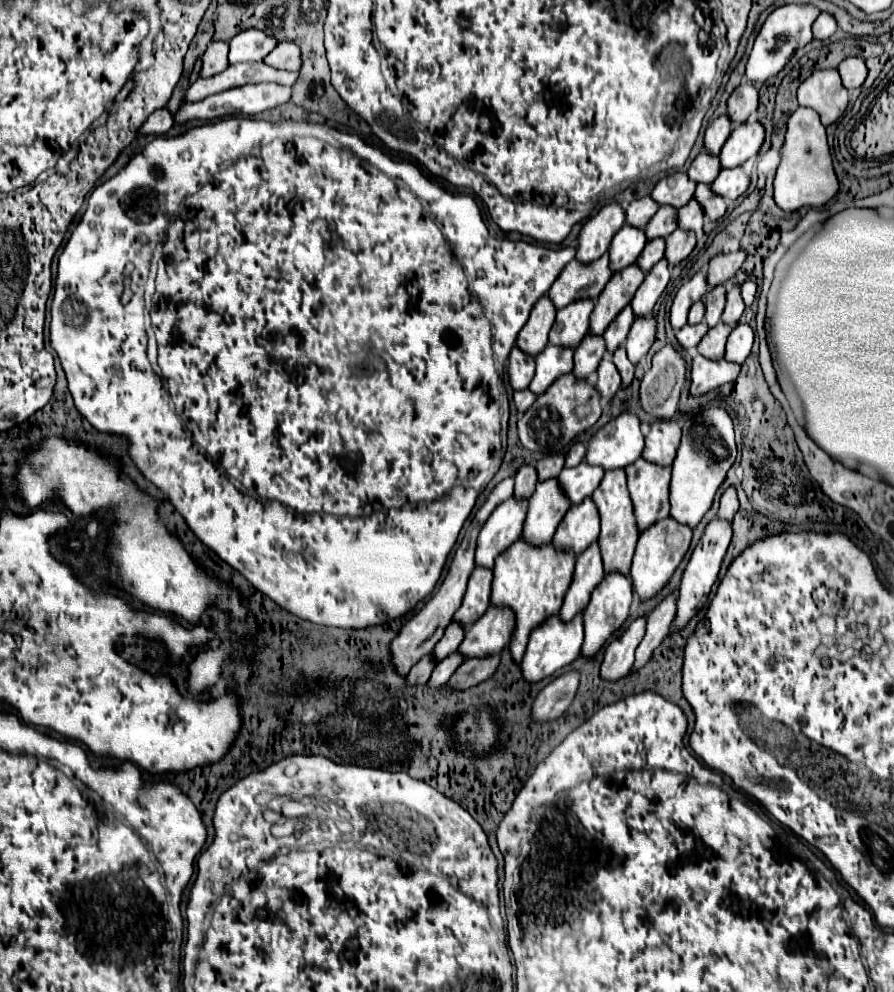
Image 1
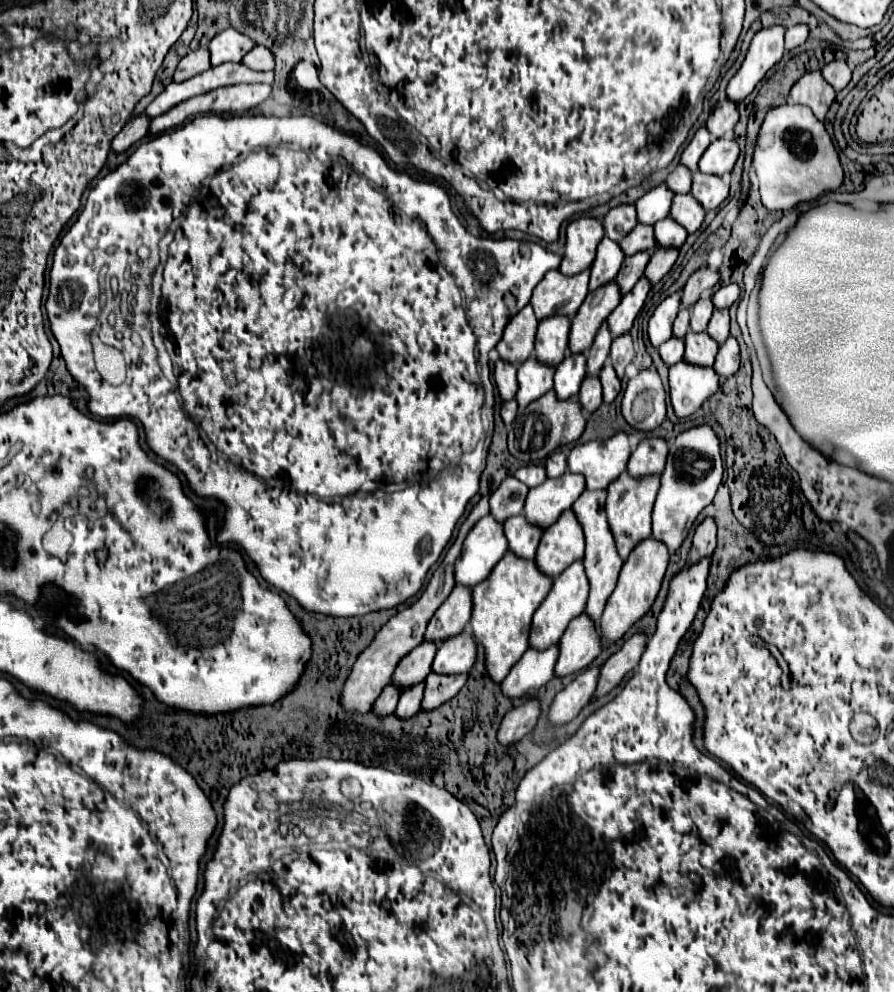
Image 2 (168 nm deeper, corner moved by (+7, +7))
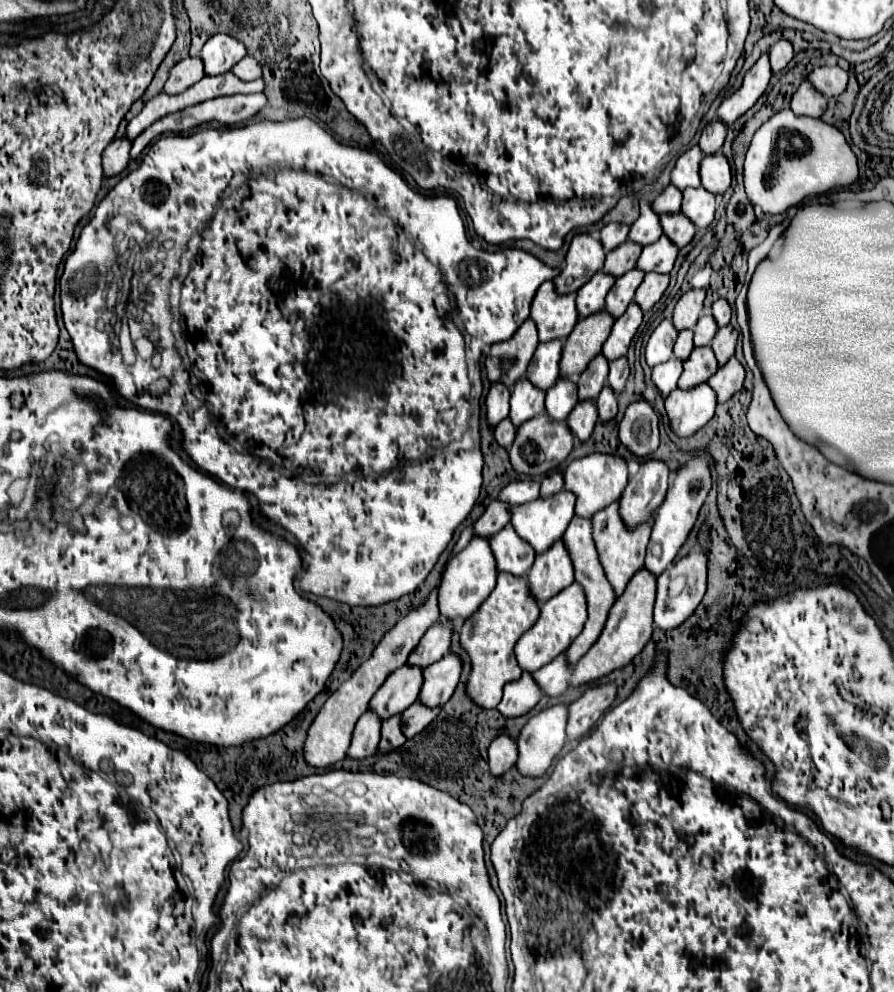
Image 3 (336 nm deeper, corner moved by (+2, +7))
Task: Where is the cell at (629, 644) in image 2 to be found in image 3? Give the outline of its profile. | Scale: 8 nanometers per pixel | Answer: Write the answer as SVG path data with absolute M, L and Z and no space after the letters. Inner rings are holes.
M599 685L591 687L583 693L581 699L577 699L573 705L569 705L567 715L567 739L577 741L587 731L593 729L593 725L599 721L599 717L611 707L615 699L615 685Z

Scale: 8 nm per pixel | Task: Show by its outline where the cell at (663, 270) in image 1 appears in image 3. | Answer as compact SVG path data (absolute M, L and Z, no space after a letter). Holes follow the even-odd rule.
M631 303L627 307L627 313L623 317L615 319L615 323L611 327L611 335L607 337L603 351L601 351L607 361L615 361L615 359L627 355L631 339L635 337L635 331L641 325L641 317L643 317L643 313L641 313L639 305Z

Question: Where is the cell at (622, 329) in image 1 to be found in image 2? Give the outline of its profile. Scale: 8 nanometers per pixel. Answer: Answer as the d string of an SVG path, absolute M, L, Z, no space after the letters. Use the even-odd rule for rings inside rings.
M604 321L604 325L600 327L592 347L590 347L590 355L588 355L588 373L600 373L602 365L608 361L610 355L610 343L612 343L612 335L608 329L608 323Z

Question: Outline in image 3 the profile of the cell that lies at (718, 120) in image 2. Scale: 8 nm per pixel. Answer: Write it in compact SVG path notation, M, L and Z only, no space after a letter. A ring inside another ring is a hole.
M713 121L711 125L707 125L699 137L699 147L703 155L715 155L721 151L723 141L725 141L725 133L727 127L721 121Z

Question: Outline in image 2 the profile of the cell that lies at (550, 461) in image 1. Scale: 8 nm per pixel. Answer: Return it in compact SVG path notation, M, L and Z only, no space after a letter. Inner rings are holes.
M522 465L516 473L514 473L516 479L520 479L524 485L528 487L536 487L540 485L542 481L546 481L546 469L544 465Z

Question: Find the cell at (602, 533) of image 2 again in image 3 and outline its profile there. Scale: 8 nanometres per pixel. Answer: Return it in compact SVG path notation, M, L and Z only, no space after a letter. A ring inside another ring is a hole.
M573 517L571 525L567 527L567 533L563 535L563 545L571 557L573 563L573 571L575 571L575 583L579 583L585 591L585 599L587 599L587 621L585 627L581 631L581 635L569 645L569 649L565 651L565 659L567 665L575 665L587 651L589 647L597 641L597 637L601 635L609 609L615 603L615 595L611 593L611 585L607 585L607 577L603 577L603 567L599 565L599 559L595 557L595 543L591 541L591 521L579 521L579 517Z

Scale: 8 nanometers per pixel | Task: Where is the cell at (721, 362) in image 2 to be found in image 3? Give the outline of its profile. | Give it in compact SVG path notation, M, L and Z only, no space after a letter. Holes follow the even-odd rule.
M733 357L723 369L717 371L715 377L711 377L707 383L709 383L711 389L717 393L717 403L725 403L725 401L729 401L737 391L743 389L743 379L745 379L745 369L743 369L741 363Z

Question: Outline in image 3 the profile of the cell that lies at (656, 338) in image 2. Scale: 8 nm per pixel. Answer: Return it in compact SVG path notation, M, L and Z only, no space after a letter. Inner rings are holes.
M669 319L661 321L661 325L651 333L649 343L645 347L645 359L647 359L649 367L655 367L655 365L671 359L671 355L673 355L671 345L675 343L675 337L677 337L677 333L675 333L675 327L671 325L671 321Z

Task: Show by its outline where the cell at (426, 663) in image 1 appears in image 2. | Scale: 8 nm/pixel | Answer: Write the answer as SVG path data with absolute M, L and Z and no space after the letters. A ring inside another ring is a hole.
M388 683L384 687L384 691L380 693L380 697L374 701L374 711L378 711L378 713L394 713L396 705L398 705L398 699L400 699L400 693L402 693L402 689L398 685Z

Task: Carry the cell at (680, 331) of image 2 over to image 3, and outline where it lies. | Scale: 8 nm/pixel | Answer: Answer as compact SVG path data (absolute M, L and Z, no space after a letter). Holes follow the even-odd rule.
M683 331L683 333L679 333L679 337L677 337L677 341L675 341L675 351L673 351L673 355L675 355L677 359L681 359L681 361L687 361L687 357L691 355L691 351L693 351L693 331Z

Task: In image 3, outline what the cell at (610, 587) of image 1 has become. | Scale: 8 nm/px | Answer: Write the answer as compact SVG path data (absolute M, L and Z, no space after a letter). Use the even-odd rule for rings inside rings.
M559 655L555 661L545 665L543 669L531 673L533 681L539 685L539 689L549 697L559 697L567 691L569 679L571 679L571 667L567 661L563 661L563 655Z

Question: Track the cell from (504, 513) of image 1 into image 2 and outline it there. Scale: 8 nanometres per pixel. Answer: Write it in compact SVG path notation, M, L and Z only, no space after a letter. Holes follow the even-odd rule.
M492 515L482 517L468 533L464 551L456 561L456 583L474 587L484 581L506 549L508 541L504 535L504 523Z

